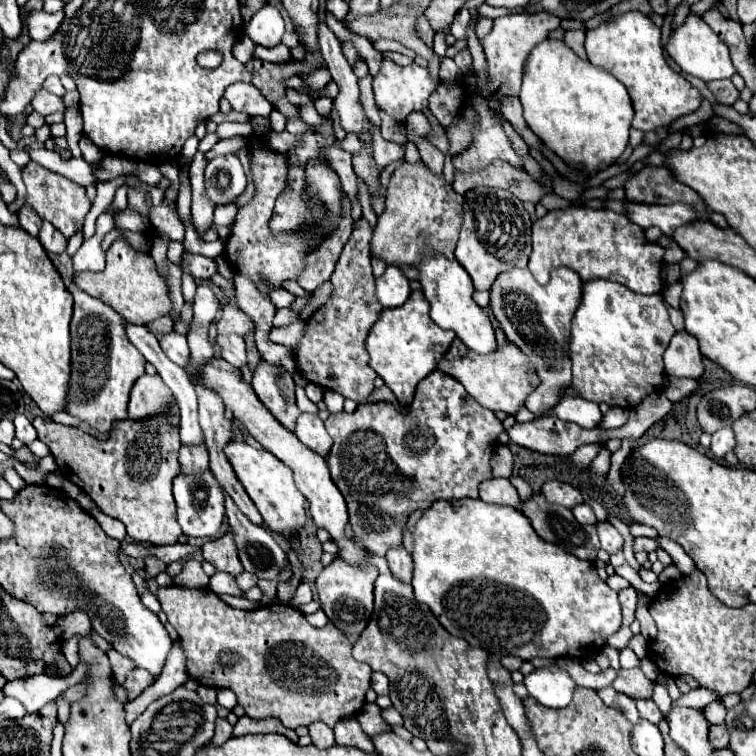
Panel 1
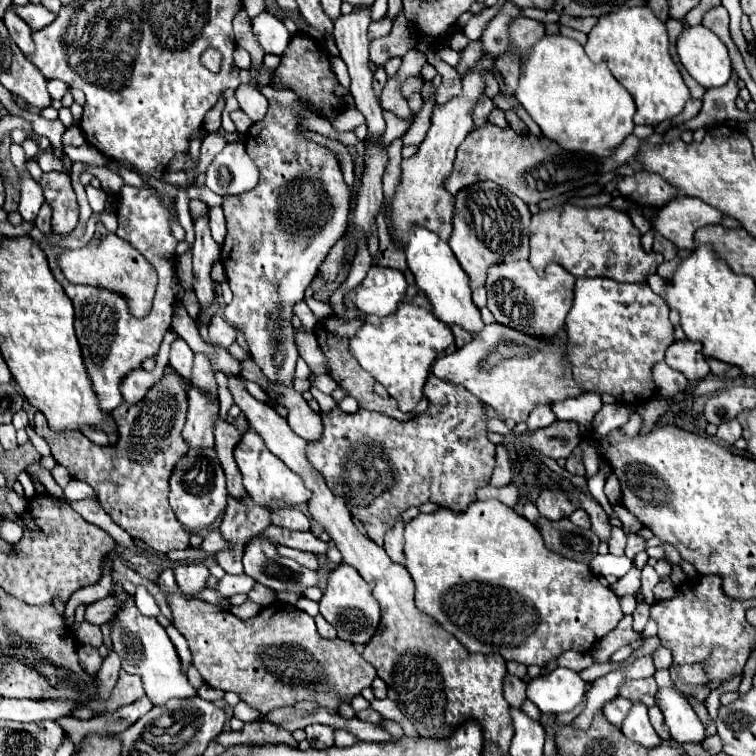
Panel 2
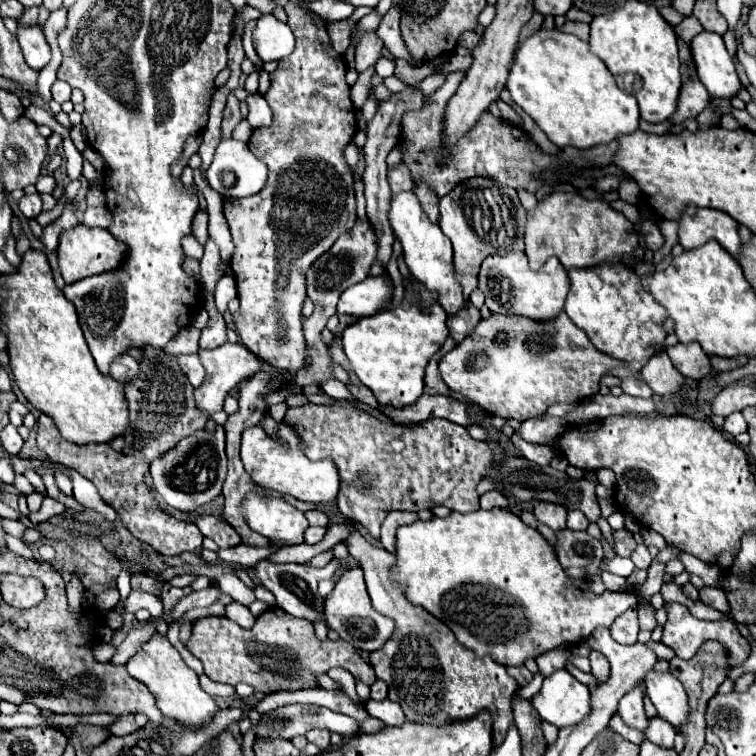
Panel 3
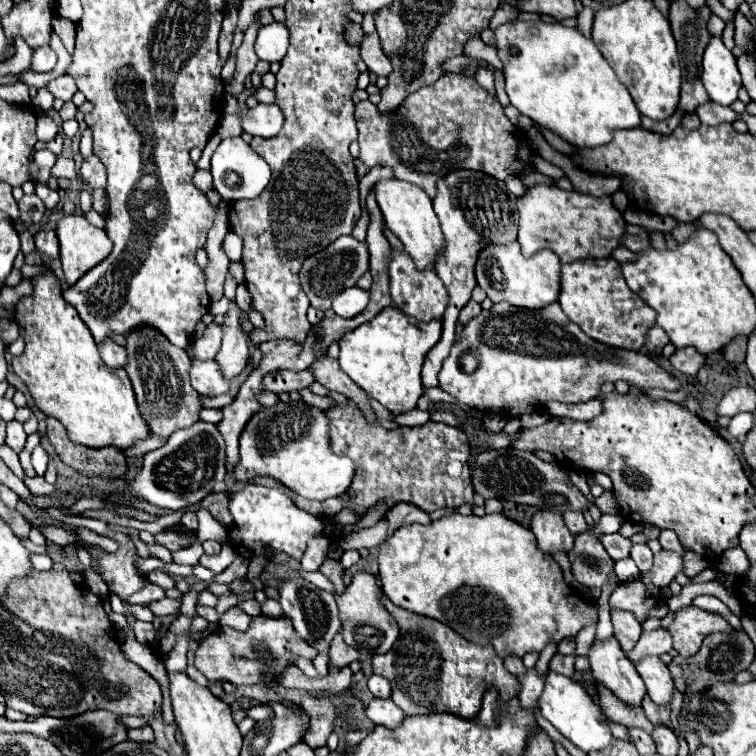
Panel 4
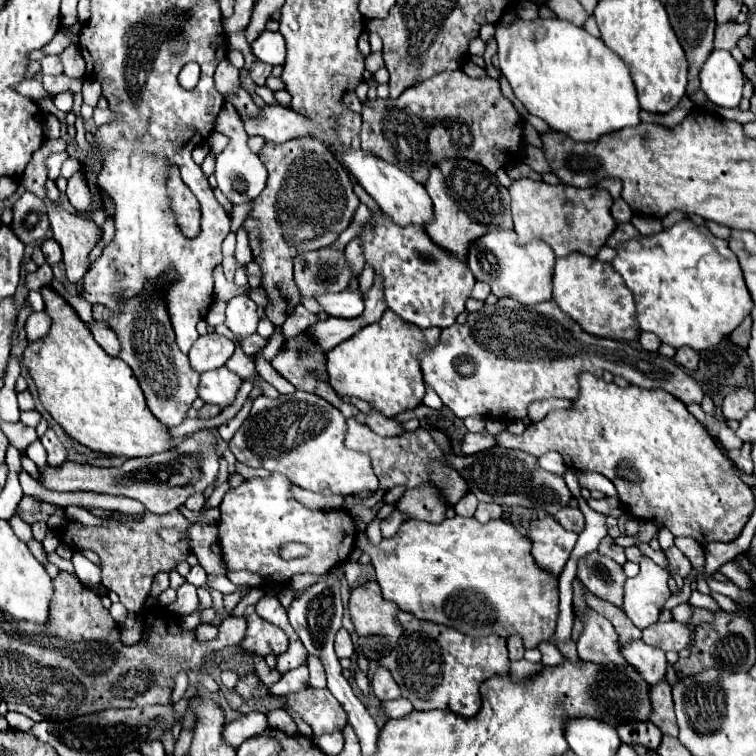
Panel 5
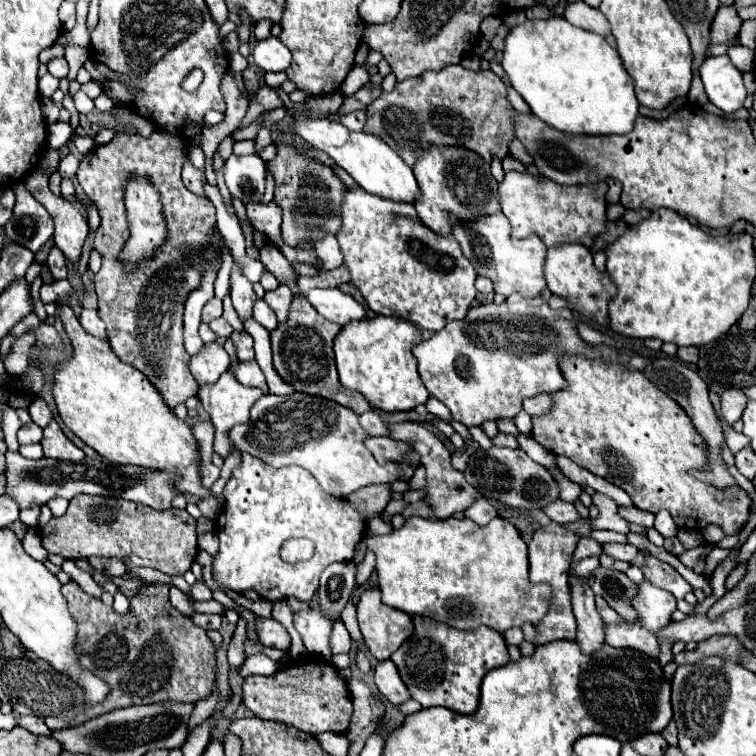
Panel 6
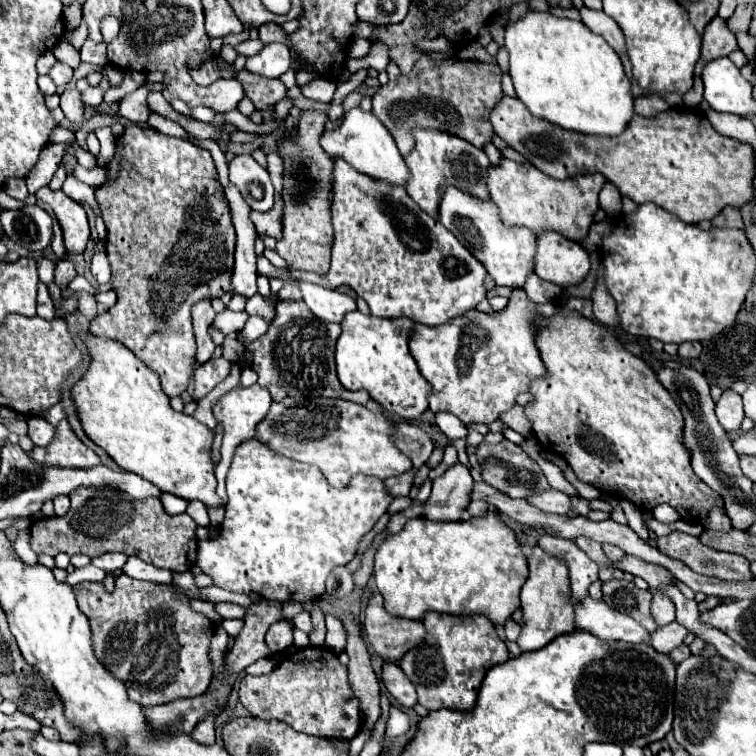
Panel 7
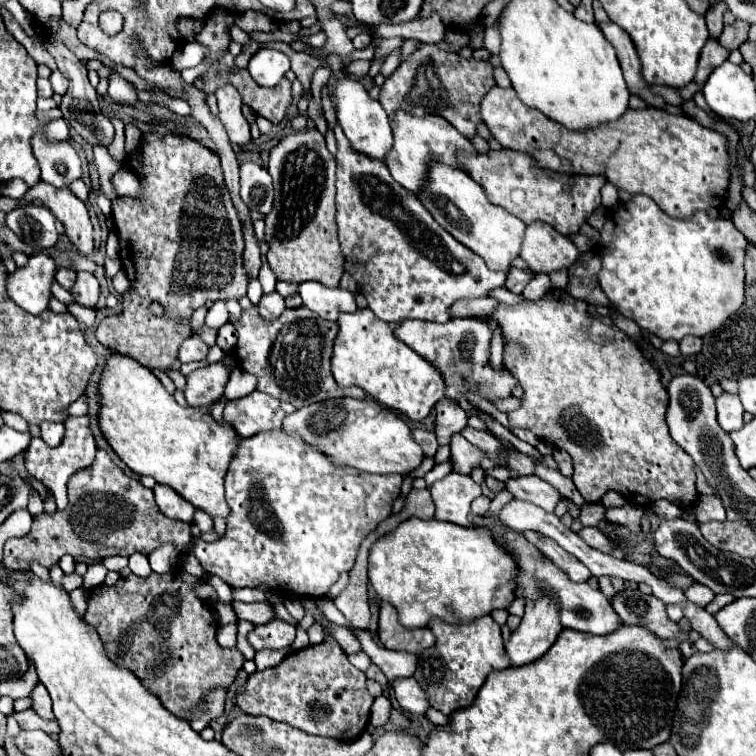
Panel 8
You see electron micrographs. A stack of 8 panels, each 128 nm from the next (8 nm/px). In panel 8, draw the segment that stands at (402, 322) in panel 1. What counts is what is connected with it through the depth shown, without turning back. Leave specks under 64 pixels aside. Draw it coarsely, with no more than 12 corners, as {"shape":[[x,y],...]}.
{"shape":[[370,308],[342,312],[332,376],[424,420],[442,374]]}

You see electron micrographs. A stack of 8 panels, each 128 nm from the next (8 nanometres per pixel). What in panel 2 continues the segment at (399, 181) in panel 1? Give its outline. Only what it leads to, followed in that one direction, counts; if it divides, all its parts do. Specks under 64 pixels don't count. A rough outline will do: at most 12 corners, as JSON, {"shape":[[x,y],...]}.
{"shape":[[488,70],[462,78],[438,104],[418,152],[402,160],[392,200],[396,244],[412,224],[442,240],[454,196],[444,188]]}

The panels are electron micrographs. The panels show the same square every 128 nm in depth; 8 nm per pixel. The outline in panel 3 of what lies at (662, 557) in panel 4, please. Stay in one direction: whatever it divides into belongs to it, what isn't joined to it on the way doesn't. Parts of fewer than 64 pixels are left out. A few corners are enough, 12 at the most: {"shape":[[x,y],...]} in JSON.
{"shape":[[654,558],[648,578],[638,590],[640,602],[648,602],[664,584],[666,564]]}

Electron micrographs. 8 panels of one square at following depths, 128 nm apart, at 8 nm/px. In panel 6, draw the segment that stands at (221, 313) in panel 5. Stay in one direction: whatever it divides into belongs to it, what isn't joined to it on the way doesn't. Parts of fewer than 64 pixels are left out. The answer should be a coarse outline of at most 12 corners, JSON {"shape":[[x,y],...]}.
{"shape":[[232,332],[238,358],[254,360],[254,344],[248,332]]}

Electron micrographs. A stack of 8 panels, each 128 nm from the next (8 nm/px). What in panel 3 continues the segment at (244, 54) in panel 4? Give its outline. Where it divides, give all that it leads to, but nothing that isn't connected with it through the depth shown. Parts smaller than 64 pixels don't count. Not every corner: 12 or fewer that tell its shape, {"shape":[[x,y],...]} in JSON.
{"shape":[[228,94],[222,120],[222,140],[230,138],[242,120],[240,100]]}

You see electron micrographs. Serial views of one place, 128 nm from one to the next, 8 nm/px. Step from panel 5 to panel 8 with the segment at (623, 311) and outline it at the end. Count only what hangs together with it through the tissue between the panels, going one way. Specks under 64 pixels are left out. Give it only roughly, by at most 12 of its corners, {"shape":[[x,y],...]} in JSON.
{"shape":[[546,222],[524,230],[520,256],[532,272],[578,260],[576,246]]}

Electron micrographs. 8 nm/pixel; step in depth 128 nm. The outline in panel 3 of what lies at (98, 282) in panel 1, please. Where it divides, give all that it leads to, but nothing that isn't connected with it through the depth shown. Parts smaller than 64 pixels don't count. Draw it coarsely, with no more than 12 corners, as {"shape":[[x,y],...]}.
{"shape":[[76,224],[60,236],[66,284],[114,270],[126,246],[106,228]]}

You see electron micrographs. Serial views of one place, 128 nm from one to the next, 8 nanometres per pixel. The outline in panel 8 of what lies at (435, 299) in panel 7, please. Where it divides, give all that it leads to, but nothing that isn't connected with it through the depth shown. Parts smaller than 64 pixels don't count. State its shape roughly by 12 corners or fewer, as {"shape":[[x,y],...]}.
{"shape":[[334,128],[336,224],[384,322],[506,282]]}

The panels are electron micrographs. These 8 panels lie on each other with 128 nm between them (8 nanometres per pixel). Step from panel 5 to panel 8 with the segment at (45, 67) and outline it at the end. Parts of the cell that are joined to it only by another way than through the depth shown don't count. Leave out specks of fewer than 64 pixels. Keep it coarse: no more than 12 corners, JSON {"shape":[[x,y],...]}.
{"shape":[[52,72],[50,82],[58,96],[68,90],[68,78],[62,72]]}

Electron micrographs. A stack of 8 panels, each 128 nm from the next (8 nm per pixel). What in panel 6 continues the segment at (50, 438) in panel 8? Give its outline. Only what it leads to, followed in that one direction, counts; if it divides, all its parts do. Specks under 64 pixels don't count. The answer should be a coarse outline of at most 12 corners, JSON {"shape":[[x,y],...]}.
{"shape":[[30,422],[18,430],[20,444],[42,440],[42,428]]}

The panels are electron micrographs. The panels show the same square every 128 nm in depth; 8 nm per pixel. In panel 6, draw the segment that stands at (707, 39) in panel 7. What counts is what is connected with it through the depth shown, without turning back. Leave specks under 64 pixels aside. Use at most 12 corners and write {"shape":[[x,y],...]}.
{"shape":[[720,6],[710,26],[710,44],[728,44],[742,20],[734,6]]}

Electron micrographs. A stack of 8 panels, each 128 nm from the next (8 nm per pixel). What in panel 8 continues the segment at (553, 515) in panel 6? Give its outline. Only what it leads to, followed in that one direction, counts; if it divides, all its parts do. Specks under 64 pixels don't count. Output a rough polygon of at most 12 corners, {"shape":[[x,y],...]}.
{"shape":[[534,474],[510,478],[514,498],[552,512],[560,492]]}

